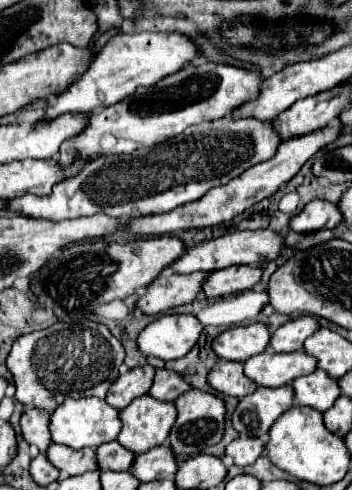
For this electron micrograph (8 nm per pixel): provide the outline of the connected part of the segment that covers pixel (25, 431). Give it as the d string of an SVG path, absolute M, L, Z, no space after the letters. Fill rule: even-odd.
M26 408L20 416L22 438L28 444L38 446L42 452L44 452L44 448L48 448L48 444L52 444L52 440L48 436L48 416L50 416L50 412L40 412L36 408Z

